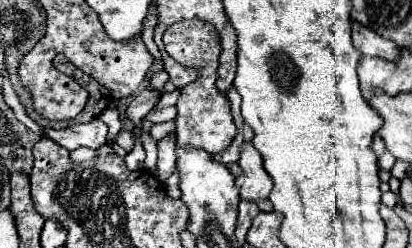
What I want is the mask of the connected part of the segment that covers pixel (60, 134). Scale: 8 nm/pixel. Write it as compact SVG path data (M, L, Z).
M95 118L87 124L71 124L71 126L61 128L61 130L41 126L41 136L57 142L59 146L67 148L69 152L79 148L79 146L97 150L107 142L107 126L99 118Z

